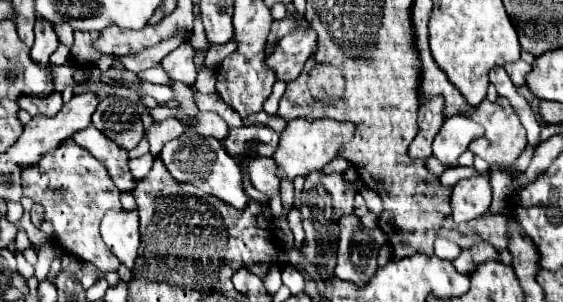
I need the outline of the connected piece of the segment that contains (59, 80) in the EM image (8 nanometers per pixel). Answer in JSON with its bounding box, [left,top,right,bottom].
[48,63,80,92]

